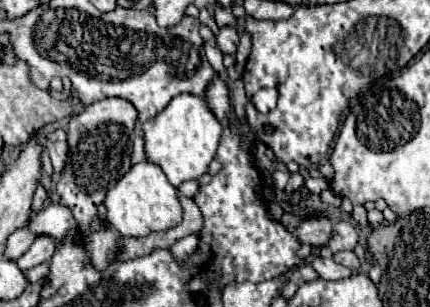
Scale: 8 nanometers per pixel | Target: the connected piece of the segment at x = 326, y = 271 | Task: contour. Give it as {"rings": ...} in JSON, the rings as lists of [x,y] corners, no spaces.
{"rings":[[[315,257],[313,263],[311,263],[311,267],[317,271],[317,275],[319,275],[321,279],[333,279],[333,281],[335,281],[335,279],[345,279],[345,277],[353,275],[351,269],[341,267],[341,265],[335,263],[333,259],[323,259],[323,257]]]}

